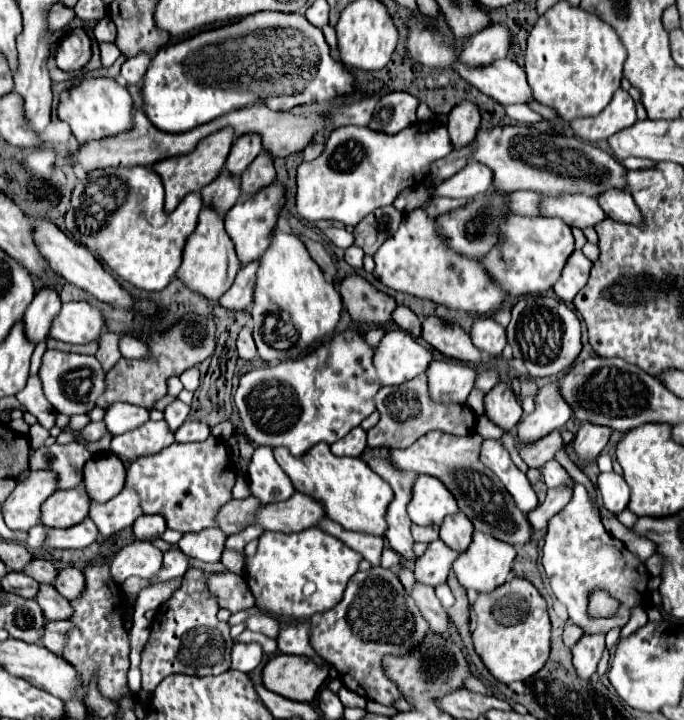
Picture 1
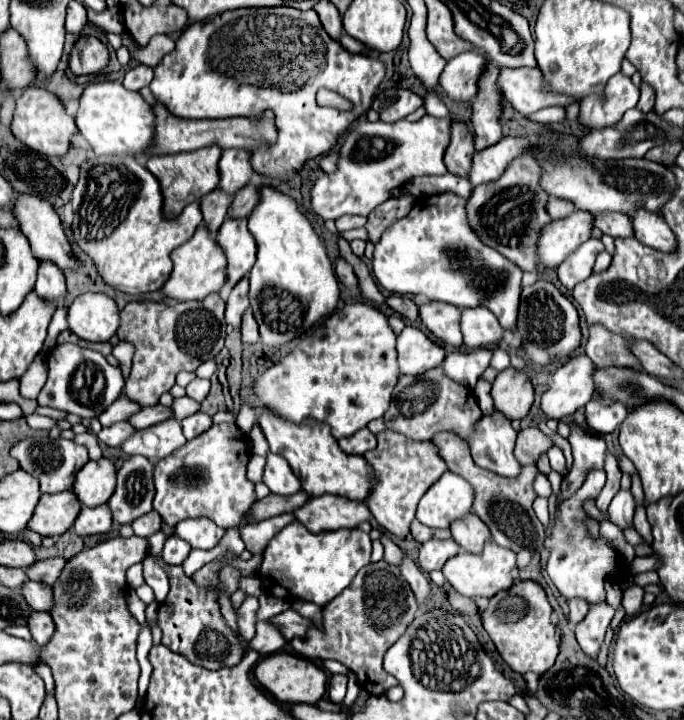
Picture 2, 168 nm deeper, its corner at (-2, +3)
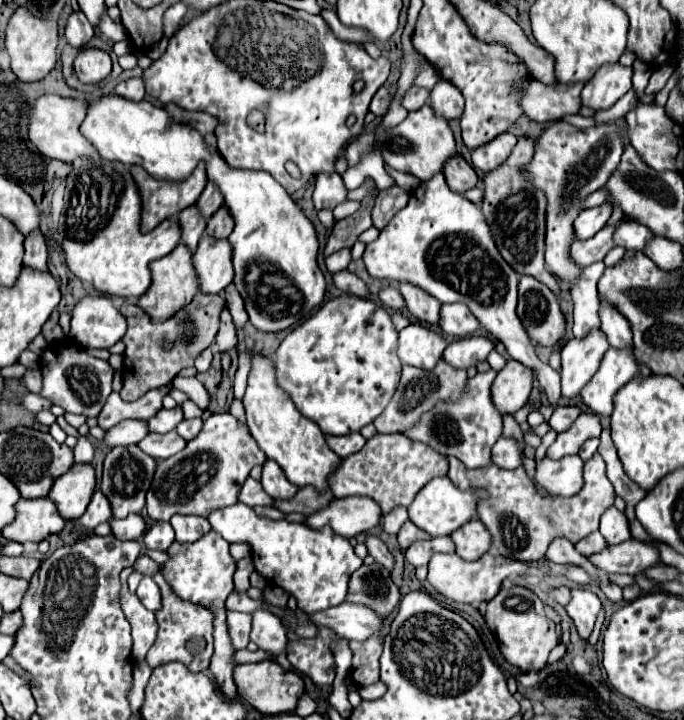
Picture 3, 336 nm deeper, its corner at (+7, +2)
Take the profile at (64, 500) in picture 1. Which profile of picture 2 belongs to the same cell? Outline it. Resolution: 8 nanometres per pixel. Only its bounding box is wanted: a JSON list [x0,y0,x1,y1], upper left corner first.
[28,490,82,536]

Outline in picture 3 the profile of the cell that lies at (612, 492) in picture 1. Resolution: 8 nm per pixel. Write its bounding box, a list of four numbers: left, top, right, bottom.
[599,507,631,545]

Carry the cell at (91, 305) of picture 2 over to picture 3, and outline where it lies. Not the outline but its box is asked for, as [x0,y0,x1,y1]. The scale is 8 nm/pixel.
[69,297,127,349]

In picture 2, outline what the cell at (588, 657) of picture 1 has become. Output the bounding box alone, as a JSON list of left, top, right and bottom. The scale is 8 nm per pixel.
[576,602,614,658]

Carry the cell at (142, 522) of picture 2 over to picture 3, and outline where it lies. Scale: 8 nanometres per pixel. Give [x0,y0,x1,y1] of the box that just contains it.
[111,515,145,541]

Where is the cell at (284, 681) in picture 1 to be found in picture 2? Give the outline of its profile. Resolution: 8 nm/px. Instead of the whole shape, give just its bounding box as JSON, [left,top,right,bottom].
[254,652,326,704]

